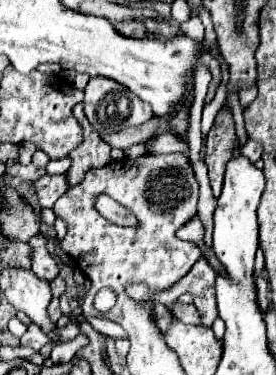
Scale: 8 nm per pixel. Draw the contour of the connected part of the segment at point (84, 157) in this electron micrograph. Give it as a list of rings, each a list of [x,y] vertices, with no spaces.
[[[79,102],[75,108],[73,108],[73,114],[75,118],[83,124],[83,130],[85,130],[85,140],[81,146],[77,146],[73,152],[69,152],[69,160],[71,160],[71,166],[69,170],[65,172],[65,178],[67,178],[67,184],[77,184],[81,182],[85,170],[89,168],[101,168],[105,164],[109,164],[111,160],[111,146],[107,142],[103,142],[101,134],[93,130],[93,126],[89,124],[85,112],[83,112],[83,104]]]

